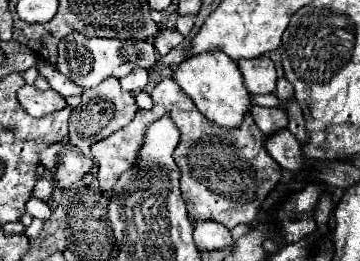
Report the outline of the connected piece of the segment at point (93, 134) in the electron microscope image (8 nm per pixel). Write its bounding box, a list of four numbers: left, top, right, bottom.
[69,78,139,156]

